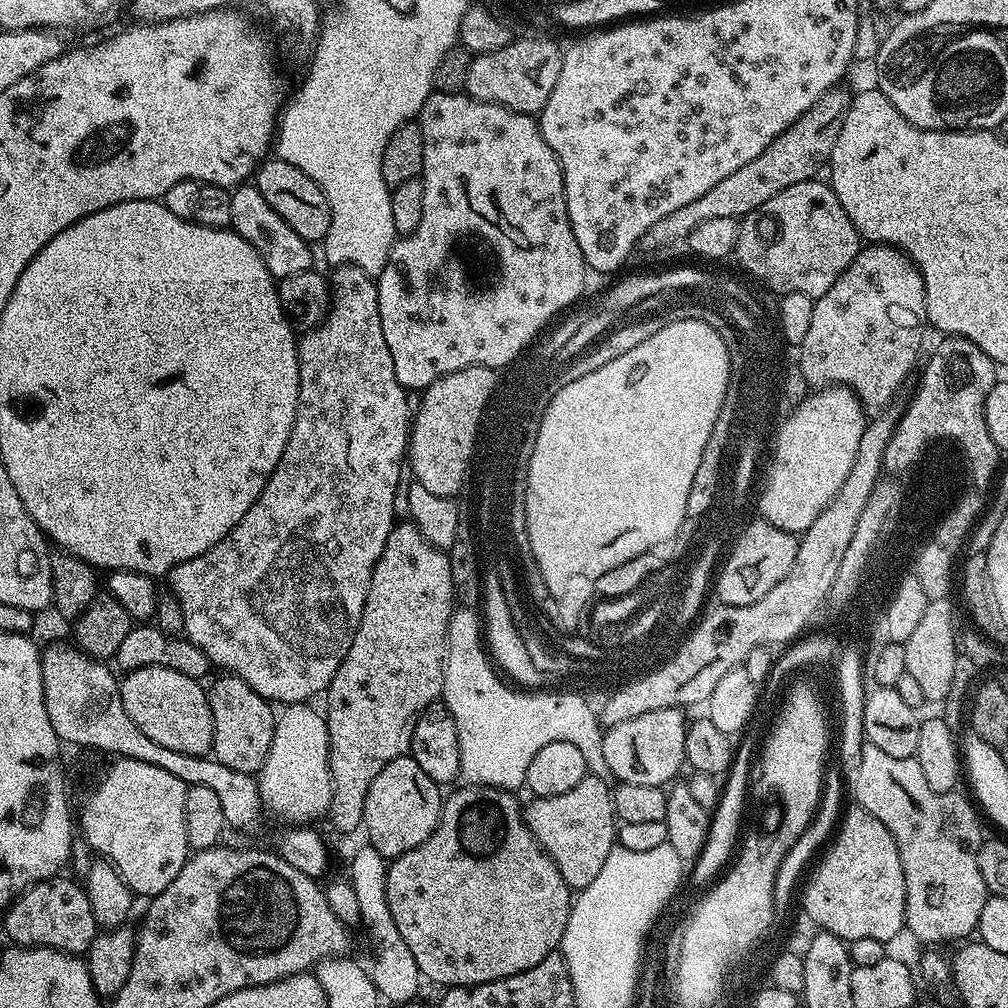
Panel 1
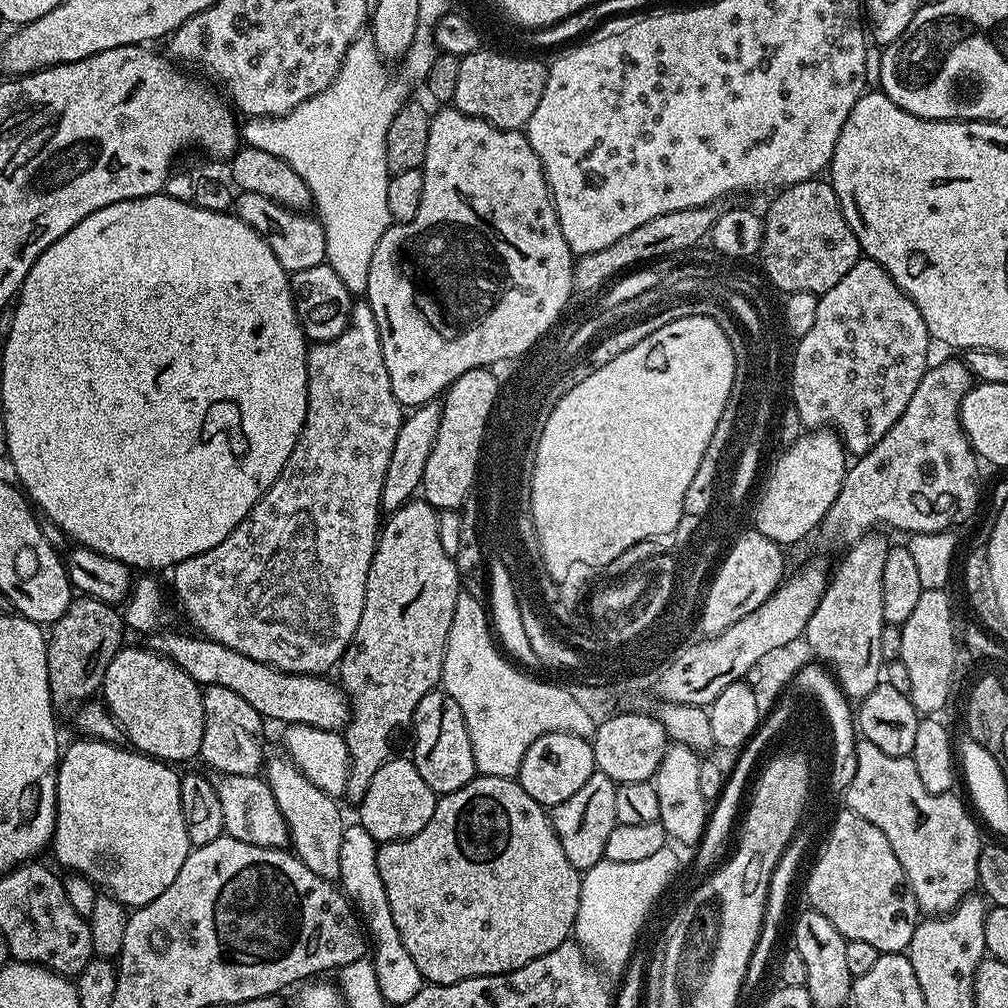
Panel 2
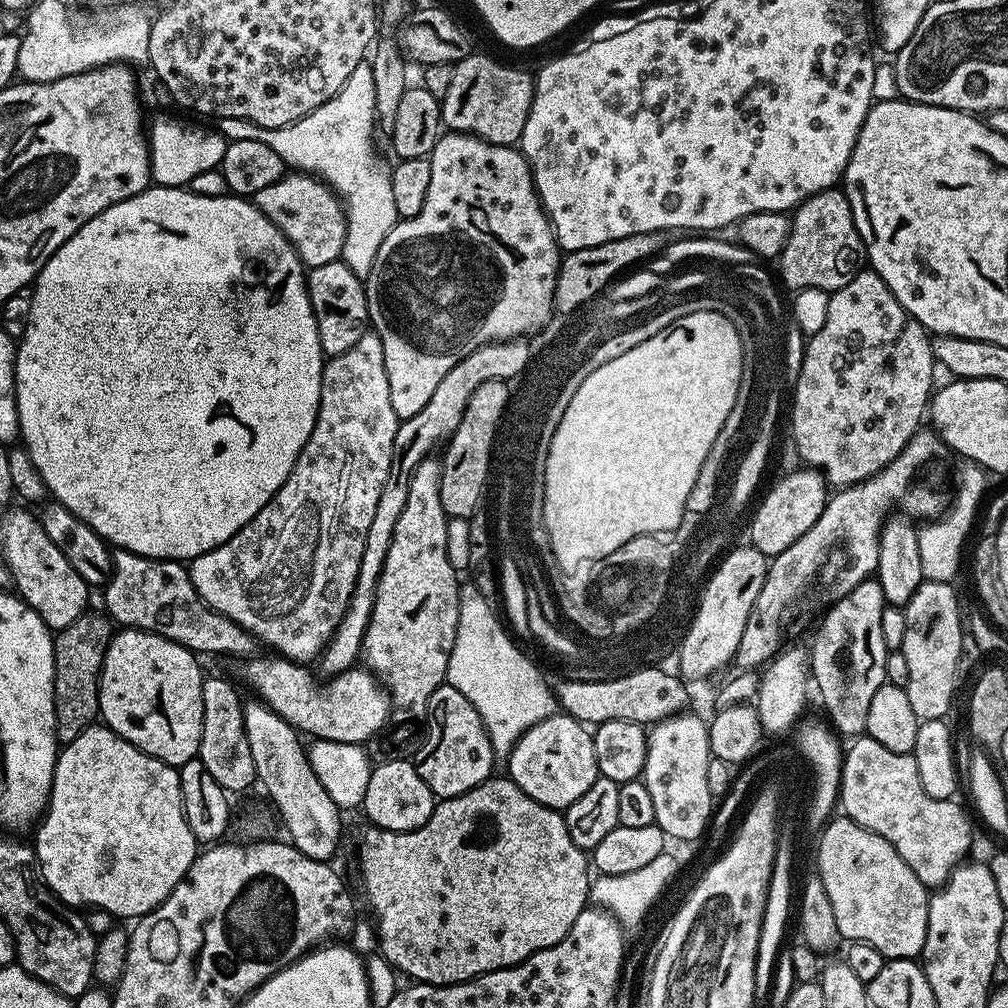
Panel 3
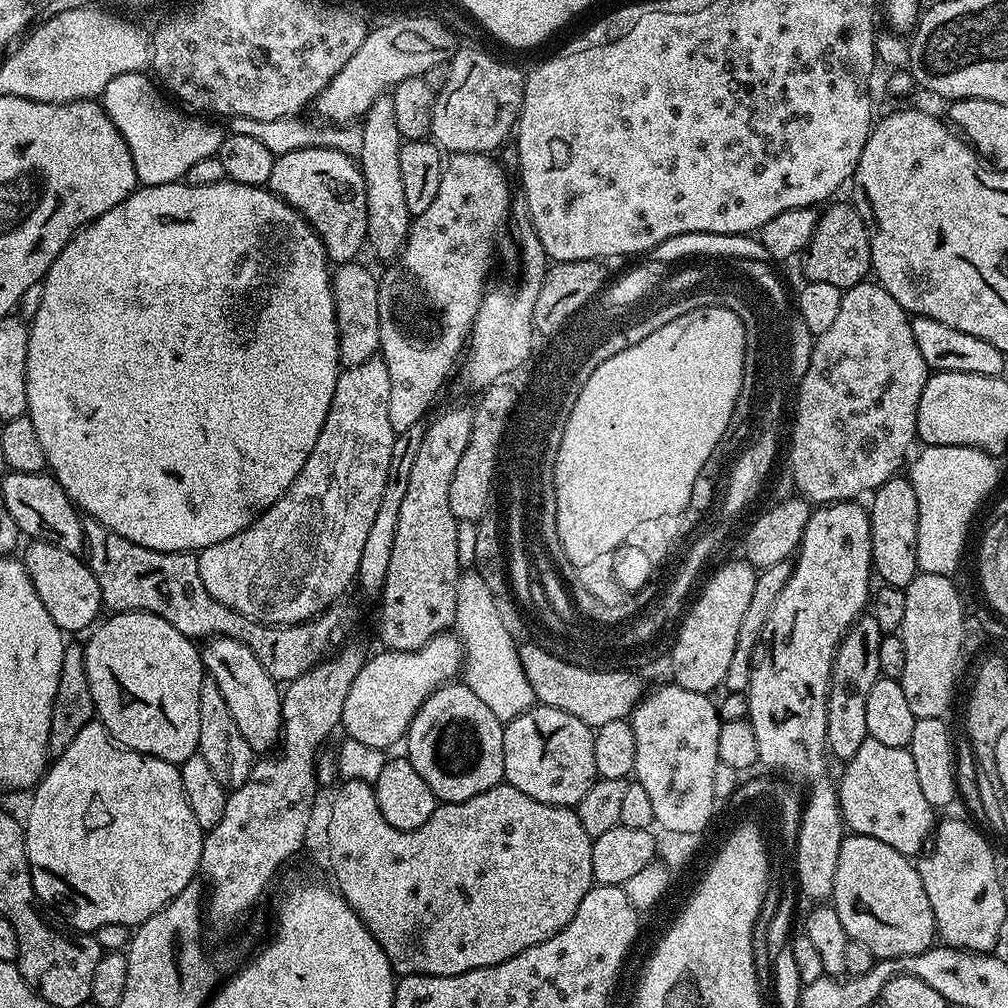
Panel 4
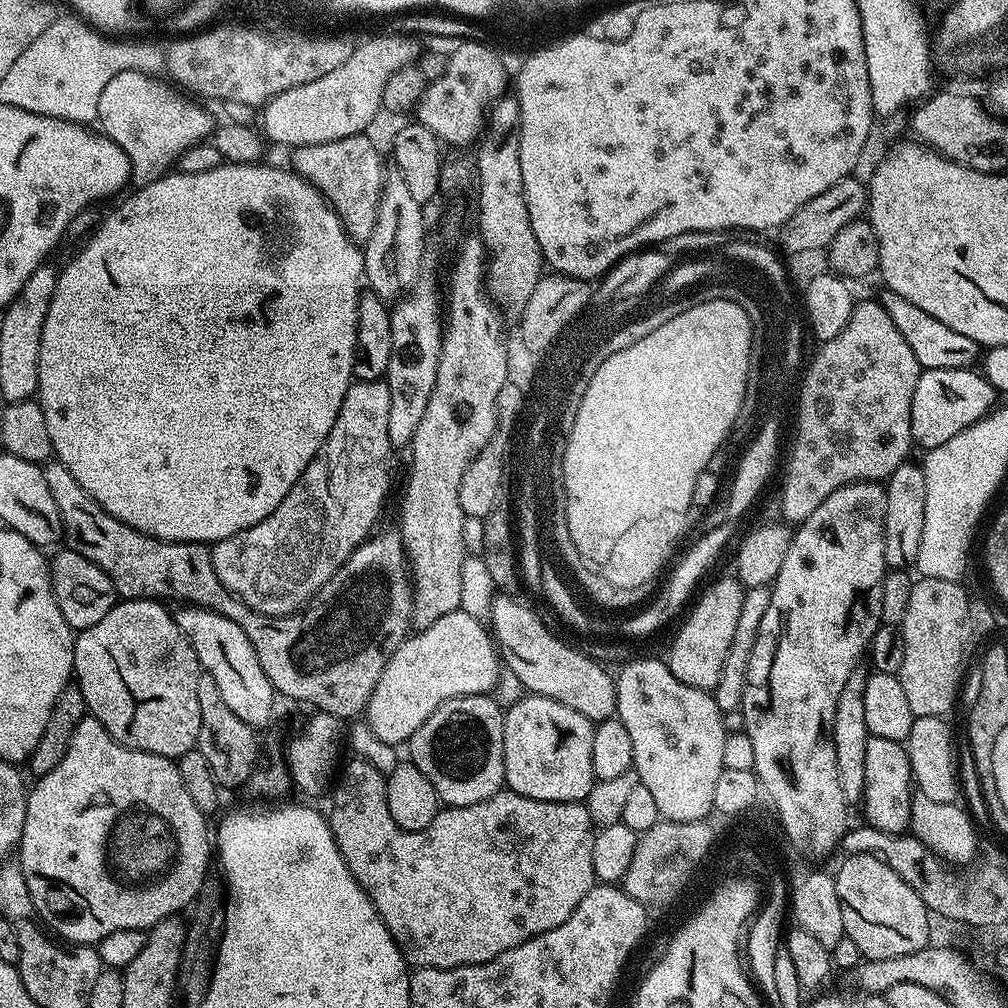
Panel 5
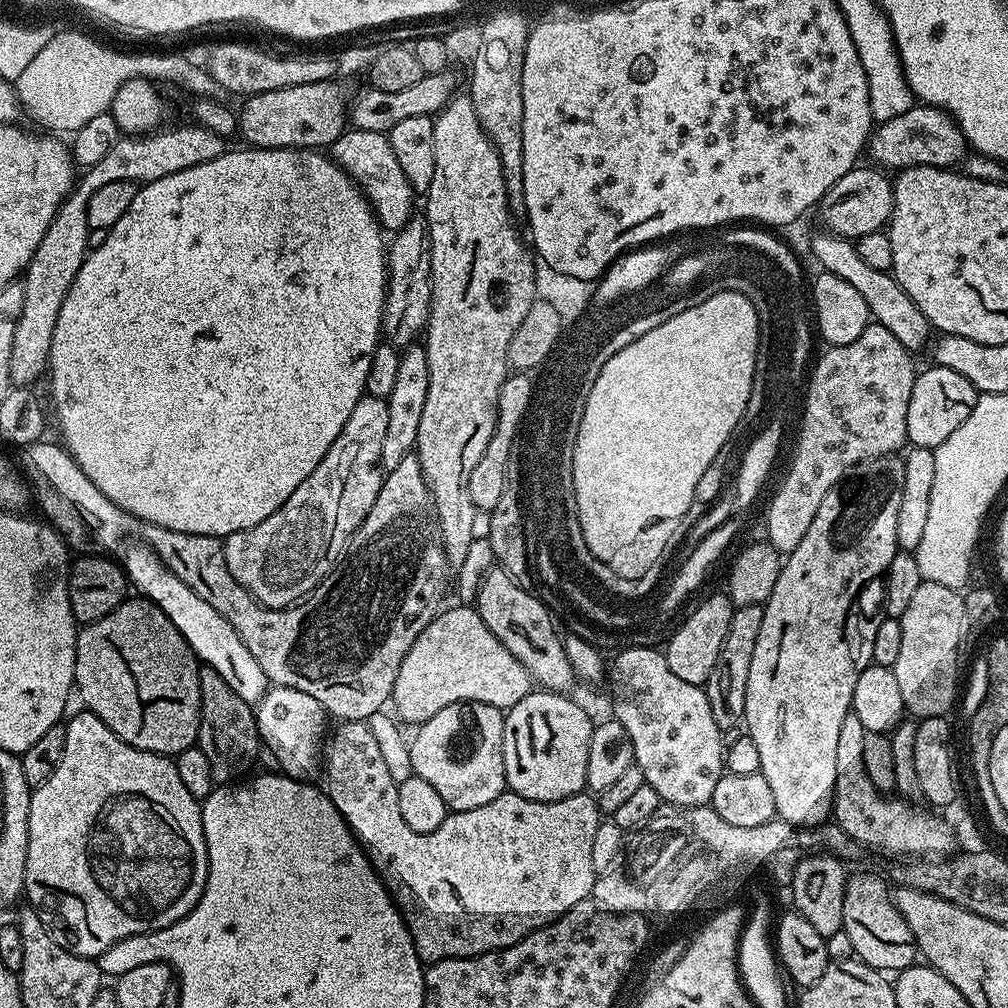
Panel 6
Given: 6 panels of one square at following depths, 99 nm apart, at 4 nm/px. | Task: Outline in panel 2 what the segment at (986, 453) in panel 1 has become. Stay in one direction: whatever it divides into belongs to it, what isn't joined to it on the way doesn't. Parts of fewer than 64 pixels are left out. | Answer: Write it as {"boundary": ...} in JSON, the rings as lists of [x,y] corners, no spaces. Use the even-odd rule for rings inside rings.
{"boundary":[[[963,359],[944,360],[941,364],[933,363],[925,372],[922,382],[918,382],[918,390],[914,390],[909,405],[902,412],[902,418],[890,428],[886,438],[878,442],[865,456],[859,457],[844,474],[842,490],[838,498],[834,498],[834,506],[826,514],[819,526],[819,535],[828,540],[845,540],[851,546],[873,530],[897,528],[907,534],[923,534],[939,528],[945,532],[945,525],[967,517],[980,495],[981,461],[968,435],[960,426],[960,403],[965,394],[974,387],[971,370],[965,366]],[[928,500],[932,503],[926,505]],[[884,527],[884,528],[880,528]]]}

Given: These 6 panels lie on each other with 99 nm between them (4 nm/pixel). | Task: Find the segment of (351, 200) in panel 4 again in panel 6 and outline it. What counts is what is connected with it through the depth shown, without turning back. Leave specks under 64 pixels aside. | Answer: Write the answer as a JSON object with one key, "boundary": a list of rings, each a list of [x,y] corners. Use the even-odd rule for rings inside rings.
{"boundary":[[[349,127],[330,146],[330,155],[356,181],[372,205],[377,220],[389,233],[399,232],[412,219],[414,193],[410,182],[406,182],[406,174],[402,174],[402,166],[398,166],[398,158],[394,158],[394,150],[385,133]]]}

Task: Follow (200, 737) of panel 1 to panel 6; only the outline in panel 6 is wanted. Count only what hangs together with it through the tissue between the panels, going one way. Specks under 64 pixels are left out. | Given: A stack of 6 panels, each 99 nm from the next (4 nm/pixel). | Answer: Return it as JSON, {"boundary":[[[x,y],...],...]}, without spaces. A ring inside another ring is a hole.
{"boundary":[[[143,598],[125,599],[123,604],[118,605],[110,614],[106,614],[102,618],[93,620],[91,624],[83,625],[76,634],[76,682],[75,691],[80,692],[80,696],[84,699],[83,707],[87,711],[92,712],[102,722],[106,722],[106,726],[120,740],[125,740],[130,746],[134,746],[143,752],[157,752],[159,756],[175,758],[179,752],[193,747],[197,743],[200,735],[200,669],[192,648],[186,642],[186,638],[182,638],[180,631],[174,626],[174,622],[170,622],[170,618],[166,618],[166,614],[162,614],[162,610],[158,610],[158,606],[154,606],[150,601]]]}

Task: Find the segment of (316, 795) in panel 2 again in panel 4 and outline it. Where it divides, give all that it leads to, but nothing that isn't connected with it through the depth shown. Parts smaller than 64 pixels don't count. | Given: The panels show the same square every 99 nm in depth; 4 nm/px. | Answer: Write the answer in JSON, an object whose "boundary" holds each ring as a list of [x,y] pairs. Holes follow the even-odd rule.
{"boundary":[[[225,636],[209,639],[203,645],[202,655],[205,673],[215,682],[218,690],[222,690],[226,707],[253,753],[271,753],[280,743],[282,726],[282,692],[277,681],[272,680],[266,670],[262,670],[262,662],[258,662],[258,658],[254,658],[254,654],[250,654],[250,650],[237,640]]]}

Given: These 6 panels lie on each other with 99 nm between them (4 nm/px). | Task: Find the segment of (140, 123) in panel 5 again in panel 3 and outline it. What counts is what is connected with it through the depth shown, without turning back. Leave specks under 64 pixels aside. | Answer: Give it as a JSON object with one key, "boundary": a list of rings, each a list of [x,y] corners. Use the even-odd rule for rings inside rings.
{"boundary":[[[160,116],[151,121],[147,129],[148,157],[152,167],[152,180],[162,188],[182,188],[191,185],[194,174],[202,170],[219,168],[226,154],[229,141],[215,127],[207,128],[207,123],[175,120],[172,116]]]}

